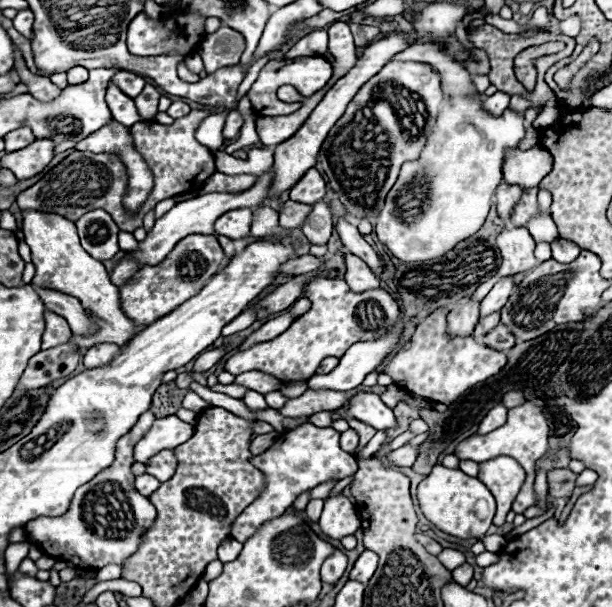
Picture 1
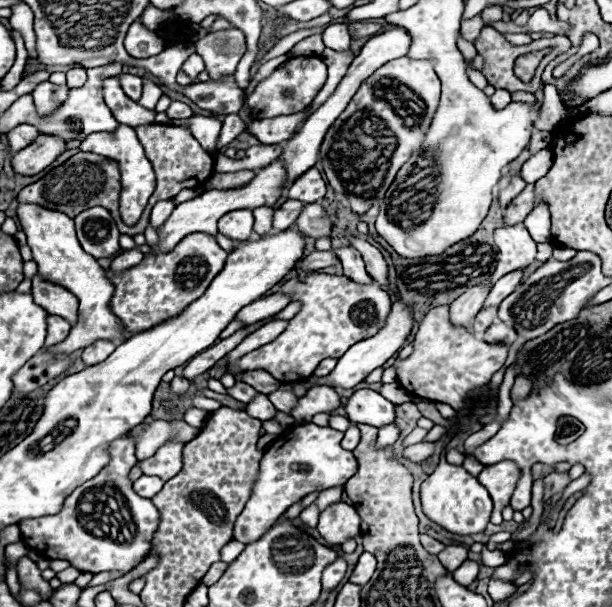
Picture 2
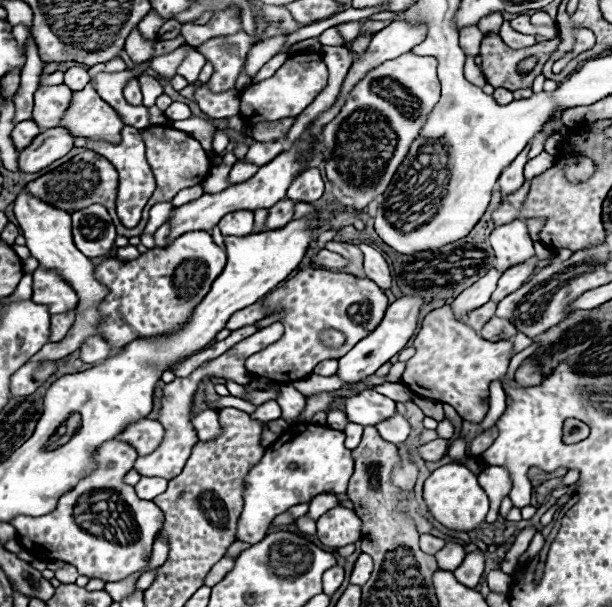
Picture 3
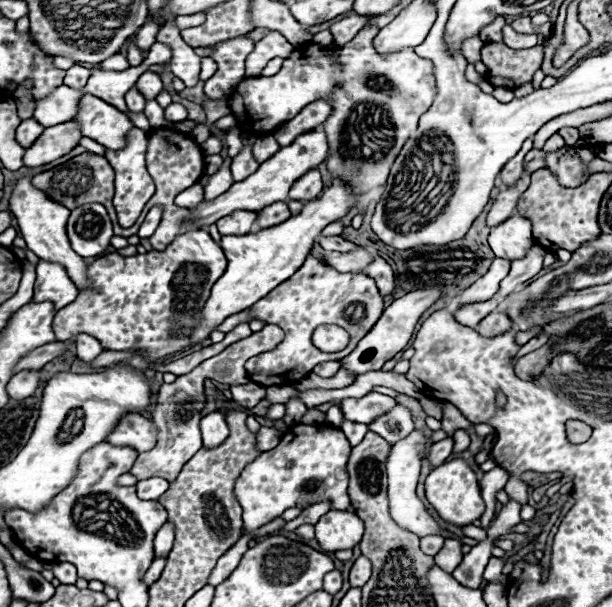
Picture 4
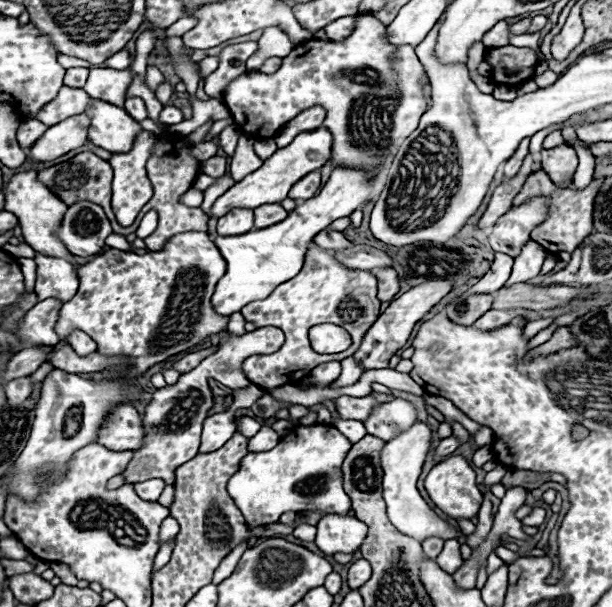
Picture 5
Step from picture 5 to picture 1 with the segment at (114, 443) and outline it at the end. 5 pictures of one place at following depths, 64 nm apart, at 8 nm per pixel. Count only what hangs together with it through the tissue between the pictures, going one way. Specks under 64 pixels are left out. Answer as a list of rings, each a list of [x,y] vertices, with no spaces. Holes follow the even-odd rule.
[[[176,416],[156,418],[152,428],[134,446],[134,460],[144,464],[148,458],[158,454],[158,450],[176,448],[178,444],[186,442],[186,438],[192,438],[192,434],[194,426],[178,420]]]

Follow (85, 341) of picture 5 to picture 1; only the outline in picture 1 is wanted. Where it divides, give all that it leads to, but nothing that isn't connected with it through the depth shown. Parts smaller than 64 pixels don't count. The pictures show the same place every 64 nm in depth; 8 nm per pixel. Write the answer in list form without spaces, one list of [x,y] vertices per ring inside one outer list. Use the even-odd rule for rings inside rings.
[[[110,342],[92,346],[92,348],[86,350],[86,354],[84,354],[84,366],[86,366],[86,368],[104,366],[104,364],[108,364],[108,362],[118,354],[118,350],[120,350],[120,348],[114,346],[114,344],[110,344]]]

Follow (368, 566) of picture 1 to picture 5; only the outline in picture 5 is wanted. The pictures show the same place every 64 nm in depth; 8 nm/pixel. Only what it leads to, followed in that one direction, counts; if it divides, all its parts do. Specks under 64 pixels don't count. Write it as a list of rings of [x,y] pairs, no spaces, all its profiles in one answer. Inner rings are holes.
[[[364,558],[356,560],[356,562],[350,566],[350,570],[348,570],[348,586],[350,586],[352,590],[356,590],[358,586],[362,586],[362,584],[370,578],[370,574],[372,574],[370,564],[368,564]]]

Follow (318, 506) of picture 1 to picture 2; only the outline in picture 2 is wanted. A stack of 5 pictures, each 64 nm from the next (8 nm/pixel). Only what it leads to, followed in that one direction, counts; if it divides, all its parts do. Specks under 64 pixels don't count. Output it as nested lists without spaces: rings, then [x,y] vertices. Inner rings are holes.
[[[316,504],[308,506],[306,510],[302,510],[298,518],[300,518],[300,522],[302,522],[306,528],[316,528],[316,522],[318,522],[318,508],[316,508]]]

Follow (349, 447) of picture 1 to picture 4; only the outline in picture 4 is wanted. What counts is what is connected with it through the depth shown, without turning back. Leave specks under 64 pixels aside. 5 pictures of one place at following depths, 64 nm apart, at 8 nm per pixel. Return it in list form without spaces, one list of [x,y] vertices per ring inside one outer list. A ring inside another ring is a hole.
[[[344,420],[344,422],[340,424],[340,430],[346,434],[348,442],[350,442],[352,446],[356,446],[358,442],[362,442],[364,434],[368,432],[368,426],[366,426],[366,424],[358,424],[358,422],[350,422],[350,420]]]

